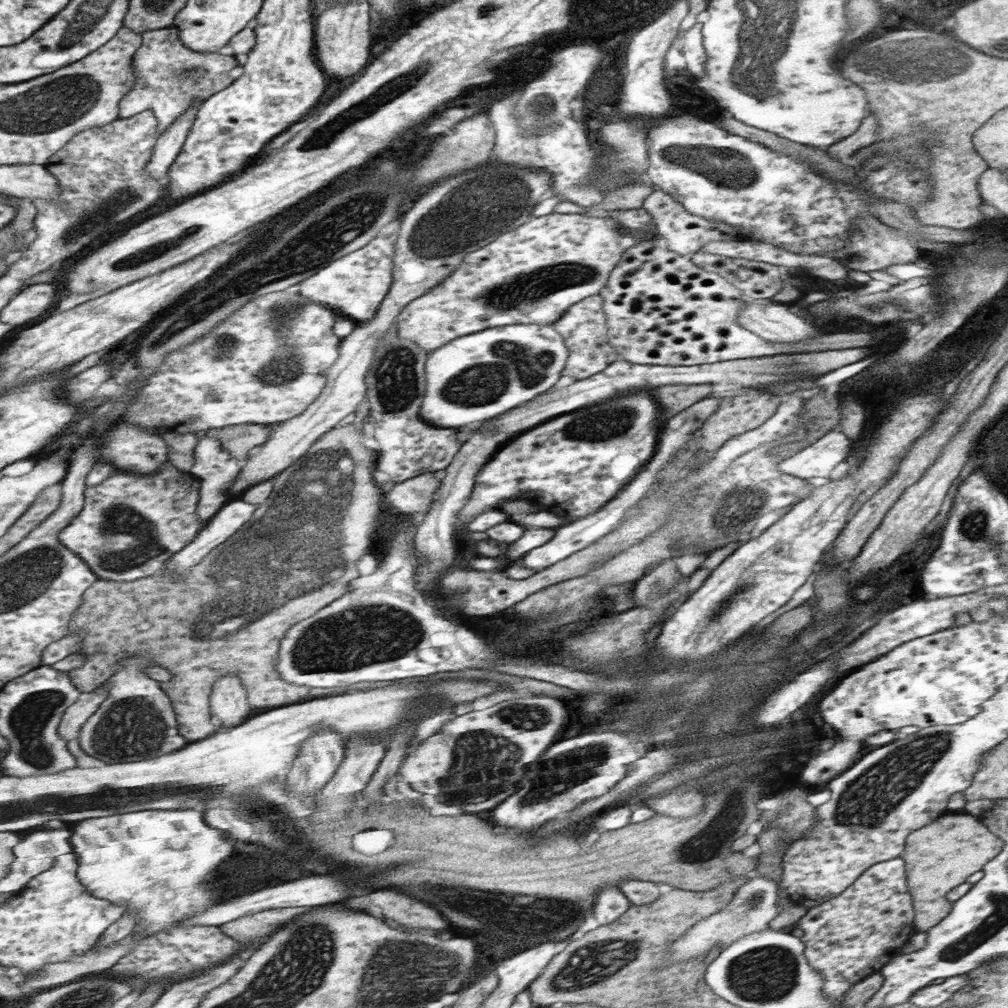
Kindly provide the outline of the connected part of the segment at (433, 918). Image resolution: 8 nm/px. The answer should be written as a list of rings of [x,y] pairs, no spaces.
[[[376,890],[372,894],[366,896],[366,904],[364,904],[364,910],[368,910],[370,906],[376,906],[382,910],[382,914],[386,918],[392,918],[404,926],[414,926],[414,928],[432,928],[432,930],[440,930],[446,926],[446,922],[442,920],[442,916],[418,902],[418,900],[412,900],[396,890]]]

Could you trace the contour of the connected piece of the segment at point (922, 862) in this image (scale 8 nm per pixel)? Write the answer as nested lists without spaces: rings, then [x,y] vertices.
[[[963,812],[960,814],[952,814],[952,816],[942,816],[938,822],[932,822],[930,826],[926,826],[926,830],[917,830],[914,833],[910,833],[908,836],[908,841],[905,845],[905,852],[901,855],[903,859],[905,859],[905,867],[908,872],[909,877],[909,891],[912,892],[913,896],[913,904],[914,907],[917,908],[917,930],[920,933],[930,931],[934,926],[939,925],[939,922],[946,916],[950,911],[952,911],[953,904],[950,903],[946,899],[946,895],[950,893],[956,886],[960,886],[960,884],[966,883],[966,879],[969,876],[972,876],[975,872],[982,871],[985,865],[992,860],[1003,848],[1003,840],[998,838],[998,836],[994,836],[993,832],[988,832],[986,830],[986,826],[984,824],[980,824],[974,816],[962,816]]]

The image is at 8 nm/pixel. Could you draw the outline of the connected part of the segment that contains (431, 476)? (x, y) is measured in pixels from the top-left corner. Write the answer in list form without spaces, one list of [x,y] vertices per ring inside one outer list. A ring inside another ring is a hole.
[[[433,470],[394,485],[394,488],[386,493],[386,502],[404,514],[422,513],[422,516],[426,516],[442,483],[442,480],[437,478],[437,473],[440,472],[445,474],[446,470]]]

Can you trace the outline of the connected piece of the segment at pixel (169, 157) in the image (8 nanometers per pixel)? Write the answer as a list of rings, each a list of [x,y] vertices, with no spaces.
[[[196,101],[192,104],[190,109],[186,110],[185,116],[178,120],[177,124],[170,128],[169,132],[164,132],[158,140],[157,149],[154,150],[154,158],[148,166],[148,171],[163,179],[171,172],[173,164],[177,162],[178,156],[182,154],[184,146],[186,146],[186,140],[194,128],[198,120],[198,114],[204,101]]]

